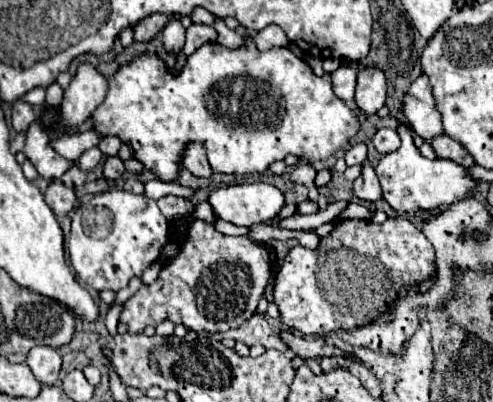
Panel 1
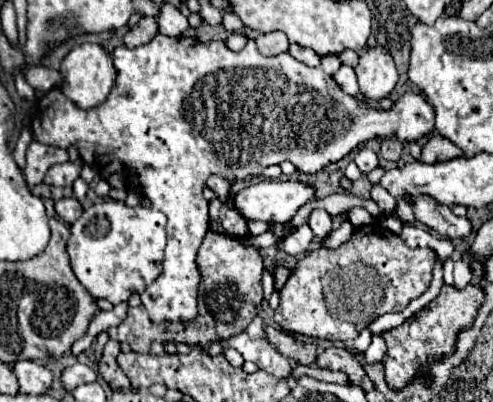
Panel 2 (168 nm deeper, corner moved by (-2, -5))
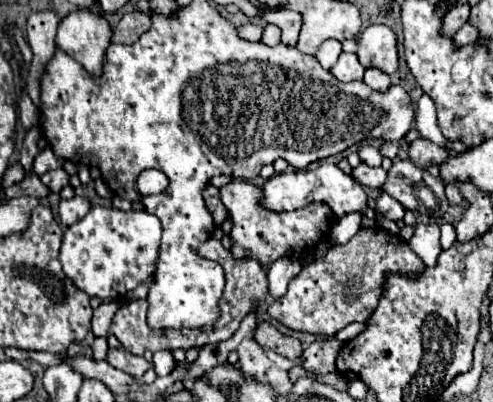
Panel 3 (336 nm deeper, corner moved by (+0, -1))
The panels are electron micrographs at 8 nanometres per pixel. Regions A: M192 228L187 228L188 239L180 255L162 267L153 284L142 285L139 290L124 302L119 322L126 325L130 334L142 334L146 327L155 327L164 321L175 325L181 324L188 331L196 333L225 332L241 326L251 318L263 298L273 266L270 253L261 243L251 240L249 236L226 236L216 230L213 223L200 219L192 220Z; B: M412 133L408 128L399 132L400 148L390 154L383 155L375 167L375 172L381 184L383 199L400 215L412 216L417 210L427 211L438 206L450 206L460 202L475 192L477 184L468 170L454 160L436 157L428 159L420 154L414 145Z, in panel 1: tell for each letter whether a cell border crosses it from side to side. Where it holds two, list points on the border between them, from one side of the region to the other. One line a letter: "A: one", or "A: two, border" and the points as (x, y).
A: one
B: one

